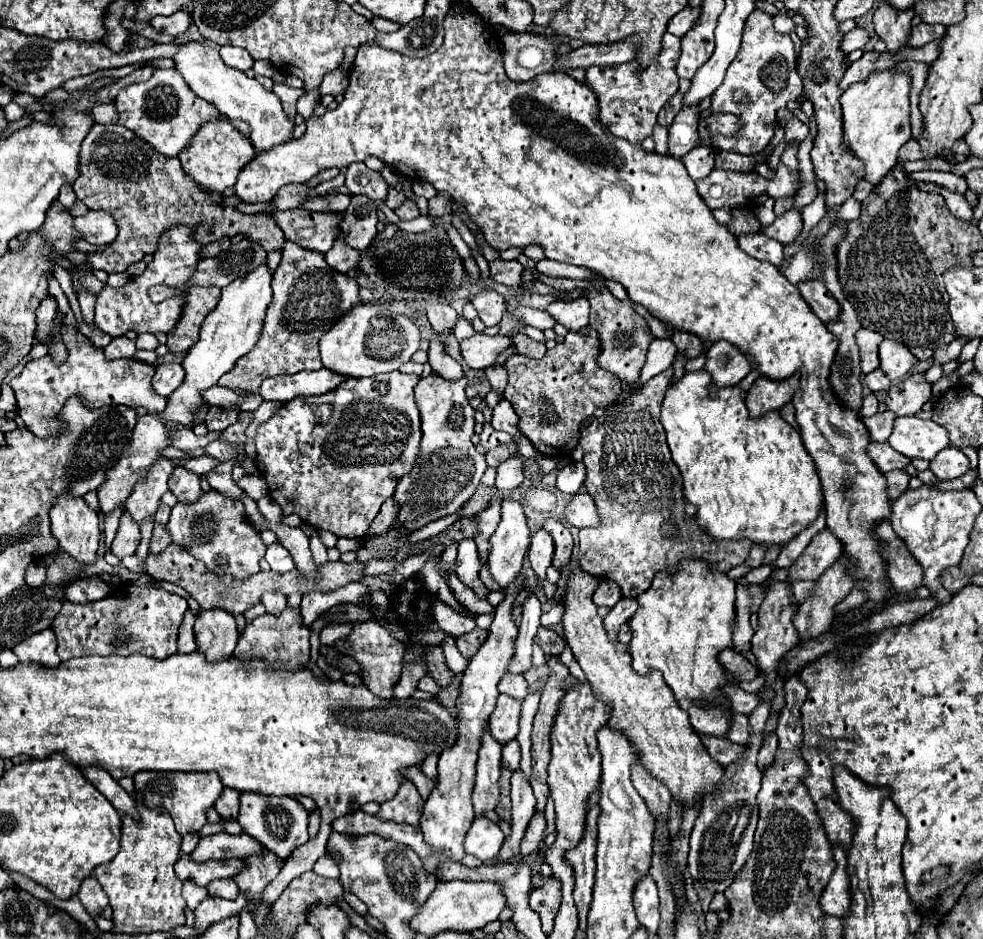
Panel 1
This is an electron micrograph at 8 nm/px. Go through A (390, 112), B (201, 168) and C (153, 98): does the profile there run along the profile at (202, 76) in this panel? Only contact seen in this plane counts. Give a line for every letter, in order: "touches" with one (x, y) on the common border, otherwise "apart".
A: touches (273, 146)
B: touches (252, 145)
C: touches (199, 96)

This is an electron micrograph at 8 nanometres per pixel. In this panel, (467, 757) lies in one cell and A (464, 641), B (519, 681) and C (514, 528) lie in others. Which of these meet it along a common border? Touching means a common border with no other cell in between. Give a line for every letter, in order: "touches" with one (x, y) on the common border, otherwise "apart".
A: touches (481, 644)
B: touches (498, 682)
C: touches (511, 582)

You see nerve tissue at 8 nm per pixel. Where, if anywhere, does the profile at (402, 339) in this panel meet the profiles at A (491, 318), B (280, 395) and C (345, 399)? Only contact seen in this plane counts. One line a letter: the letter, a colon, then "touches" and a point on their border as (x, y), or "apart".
A: apart
B: touches (335, 372)
C: touches (373, 375)

